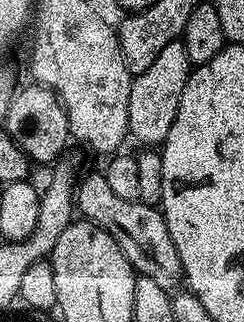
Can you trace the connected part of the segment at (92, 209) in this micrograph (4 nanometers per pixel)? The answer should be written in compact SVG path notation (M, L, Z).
M99 170L92 171L79 180L76 188L76 206L79 214L87 222L95 223L102 230L108 231L118 245L118 249L127 257L132 270L137 275L152 278L157 285L162 285L170 293L181 286L184 270L174 249L170 229L164 220L163 210L140 202L139 199L126 201L126 197L117 197L106 185L106 177Z

